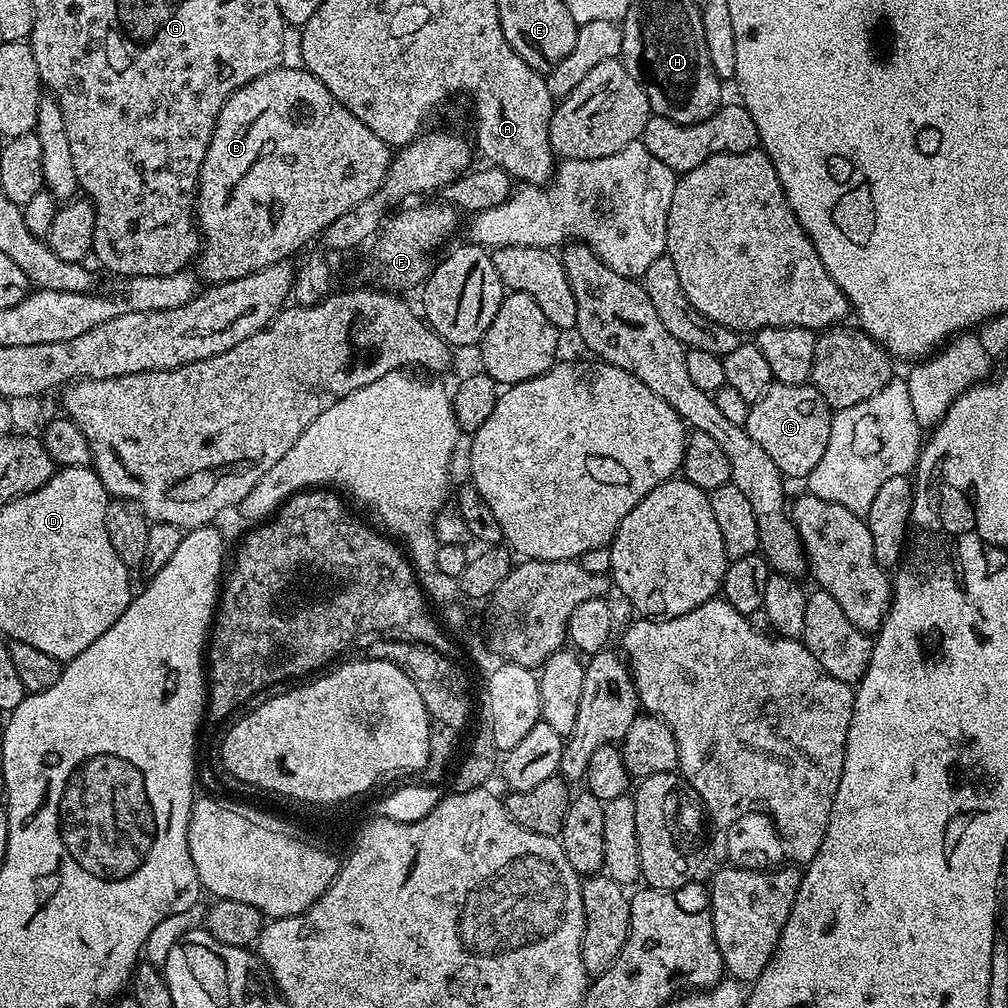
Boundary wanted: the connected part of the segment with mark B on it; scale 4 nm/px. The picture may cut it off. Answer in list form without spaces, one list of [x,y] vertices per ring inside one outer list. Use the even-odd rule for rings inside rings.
[[[281,66],[246,82],[246,86],[230,94],[230,98],[222,106],[216,129],[210,138],[210,146],[202,162],[194,213],[199,231],[202,233],[202,247],[198,253],[201,272],[199,275],[201,277],[204,275],[208,279],[207,283],[215,286],[224,284],[228,280],[249,276],[266,266],[274,266],[278,262],[292,258],[299,248],[304,247],[315,236],[317,239],[334,221],[342,218],[342,214],[346,214],[354,206],[358,206],[375,194],[386,178],[388,168],[392,165],[393,155],[393,149],[386,142],[382,142],[382,138],[378,138],[378,134],[374,134],[370,126],[358,122],[358,118],[354,118],[354,114],[350,114],[350,110],[346,110],[346,106],[342,106],[342,102],[338,102],[338,98],[334,98],[334,94],[330,94],[330,90],[326,90],[326,86],[322,86],[322,82],[318,82],[318,78],[314,78],[314,74],[310,74],[303,66],[297,68]]]

